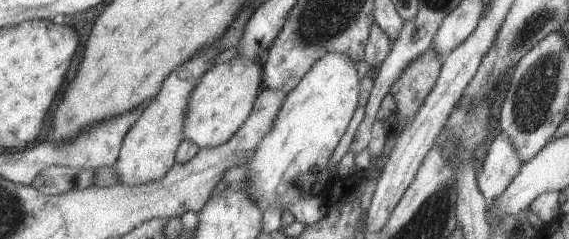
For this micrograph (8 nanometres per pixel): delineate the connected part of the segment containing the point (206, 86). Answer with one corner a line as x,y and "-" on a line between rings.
235,55
212,66
194,85
186,105
187,114
182,125
182,137
199,149
216,147
228,141
250,115
254,99
264,87
261,62

